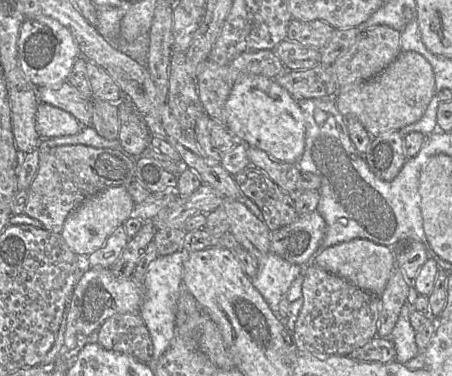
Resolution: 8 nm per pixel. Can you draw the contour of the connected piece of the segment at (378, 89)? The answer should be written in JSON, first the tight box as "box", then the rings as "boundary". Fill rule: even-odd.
{"box":[335,51,435,138],"boundary":[[[402,51],[380,74],[341,89],[335,102],[344,117],[356,117],[372,138],[376,138],[417,122],[435,94],[435,75],[431,64],[417,52]]]}

